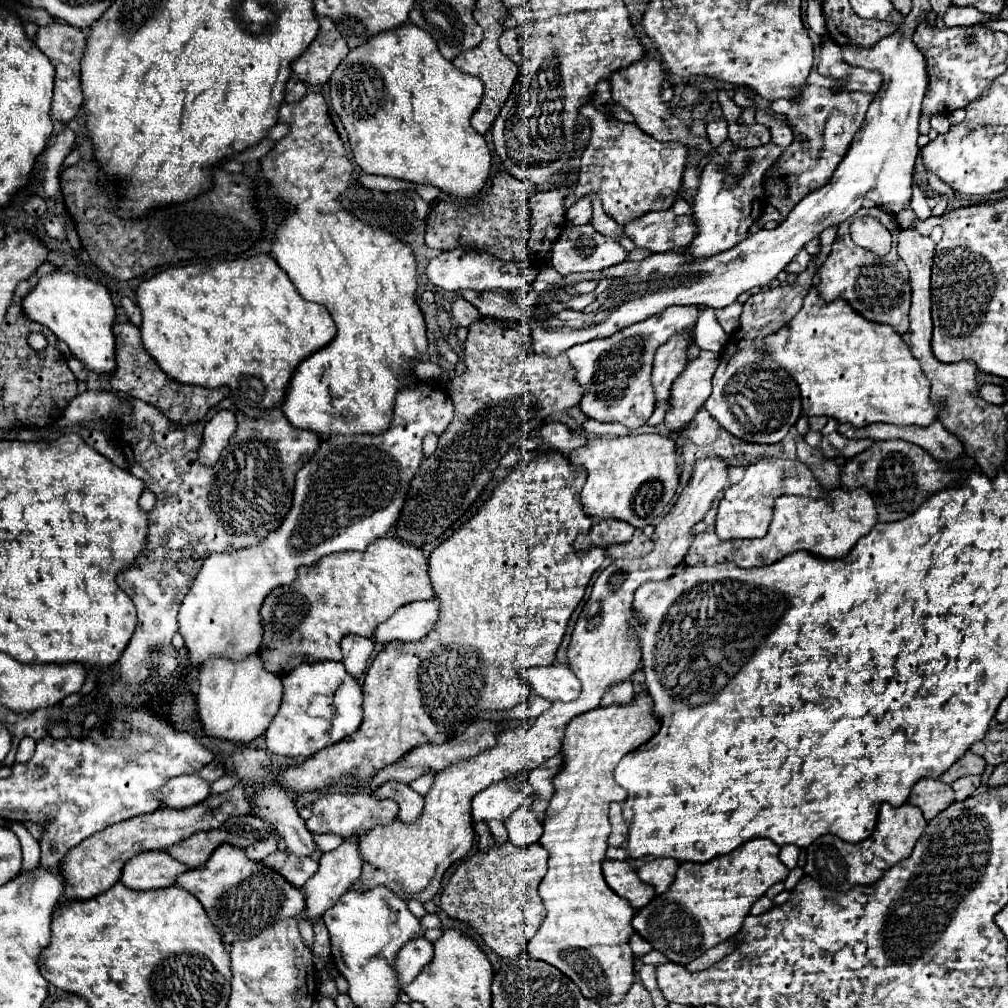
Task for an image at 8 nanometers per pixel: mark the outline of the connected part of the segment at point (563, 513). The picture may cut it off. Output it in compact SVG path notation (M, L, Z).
M548 450L548 452L544 452L544 454L538 454L538 452L532 452L530 454L530 458L520 458L520 462L516 462L512 468L510 468L510 474L504 478L504 480L500 480L498 482L498 486L492 490L492 494L490 494L490 498L480 506L480 510L468 520L468 522L464 522L458 530L454 530L454 534L448 538L448 540L444 540L440 546L436 546L434 550L432 550L432 554L430 554L430 558L428 558L428 566L430 566L430 582L432 582L432 588L434 588L434 592L436 592L436 596L438 596L438 600L440 600L440 616L438 616L438 622L436 622L436 626L432 628L432 632L428 632L428 636L424 636L422 640L416 640L416 642L392 642L388 648L384 648L378 656L376 656L376 660L372 662L372 666L370 666L370 670L368 670L368 674L366 674L366 680L364 680L364 686L362 686L362 690L364 690L364 704L362 704L362 710L364 710L364 720L362 720L362 724L360 724L360 728L352 734L352 736L348 736L348 738L344 738L344 740L340 740L340 742L336 742L336 744L332 744L332 746L328 746L328 748L324 748L322 752L318 752L318 754L314 754L312 758L306 758L304 762L302 762L302 766L300 764L296 764L296 766L288 766L286 768L286 772L282 772L282 780L280 780L280 784L284 786L284 788L292 788L292 790L296 790L296 792L306 792L306 790L328 790L328 788L336 788L336 782L338 782L338 778L342 776L342 774L352 774L352 776L356 776L356 778L360 778L360 780L368 780L370 776L374 776L380 768L384 768L386 764L394 764L396 760L400 760L408 750L412 750L414 746L418 746L418 744L422 744L422 742L436 742L436 744L440 744L440 742L444 742L444 740L448 740L448 736L450 738L454 738L454 736L458 736L458 734L462 734L464 732L464 728L472 722L472 718L474 716L478 716L478 712L482 712L482 710L502 710L502 708L512 708L512 706L516 706L516 704L520 704L522 700L524 700L524 696L530 692L530 684L524 680L524 676L522 676L522 672L526 670L526 668L530 668L530 666L548 666L548 664L552 664L554 662L554 654L556 654L556 650L558 650L558 646L560 646L560 642L562 642L562 636L564 636L564 632L566 632L566 624L568 624L568 620L570 620L570 616L572 616L572 612L574 612L574 608L578 606L578 602L582 600L582 596L584 596L584 592L586 592L586 586L588 586L588 582L590 582L590 578L592 578L592 574L600 568L600 564L604 562L604 550L602 548L590 548L590 550L574 550L574 540L576 540L576 536L580 534L580 532L588 532L590 530L590 526L592 526L592 518L584 512L584 508L582 508L582 504L580 504L580 500L578 500L578 492L582 490L582 486L584 486L584 480L586 480L586 474L582 472L582 468L574 468L572 464L570 464L570 460L568 458L564 458L562 454L558 454L558 452L552 452L552 450Z

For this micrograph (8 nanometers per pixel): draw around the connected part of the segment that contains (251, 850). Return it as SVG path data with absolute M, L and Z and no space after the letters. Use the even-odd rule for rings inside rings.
M264 836L264 840L258 840L256 844L248 846L246 848L246 856L250 860L264 860L268 854L272 854L276 850L276 844L278 844L278 838L276 836Z

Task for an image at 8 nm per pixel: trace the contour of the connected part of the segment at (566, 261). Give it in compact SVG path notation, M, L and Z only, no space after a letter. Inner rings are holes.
M590 224L564 226L564 230L556 238L556 242L552 244L550 264L558 274L566 276L570 272L598 272L598 270L604 270L604 268L624 262L626 256L628 256L628 252L616 240L598 234Z

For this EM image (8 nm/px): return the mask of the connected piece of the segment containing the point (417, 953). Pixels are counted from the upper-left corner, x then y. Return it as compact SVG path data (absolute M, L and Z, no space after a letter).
M426 938L408 940L400 948L400 952L396 956L396 966L394 966L400 988L408 986L418 976L418 972L432 960L432 956L434 956L432 942L428 942Z

